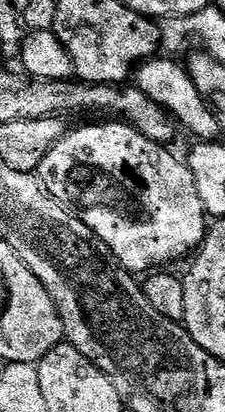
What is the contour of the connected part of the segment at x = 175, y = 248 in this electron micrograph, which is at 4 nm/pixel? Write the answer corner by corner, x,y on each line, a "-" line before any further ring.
102,121
105,121
102,125
70,128
63,140
47,151
39,170
41,182
98,242
101,240
117,256
123,268
145,275
168,266
165,264
176,257
188,258
204,241
207,232
207,214
203,199
199,199
199,187
195,187
195,175
191,175
182,158
180,161
175,154
168,153
166,146
147,139
124,121

